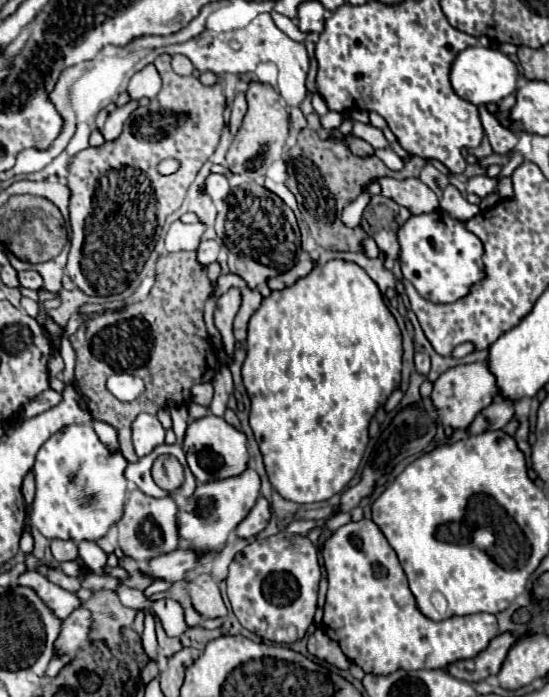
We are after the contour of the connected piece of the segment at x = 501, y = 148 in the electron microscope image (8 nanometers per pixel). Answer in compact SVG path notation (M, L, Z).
M485 105L479 107L479 117L481 117L481 123L483 123L485 135L487 135L489 141L491 141L493 153L497 153L497 155L505 155L505 153L509 153L509 151L515 149L515 145L517 145L517 137L515 137L509 129L501 127L499 121L495 119L495 115L491 115L491 113L487 111Z

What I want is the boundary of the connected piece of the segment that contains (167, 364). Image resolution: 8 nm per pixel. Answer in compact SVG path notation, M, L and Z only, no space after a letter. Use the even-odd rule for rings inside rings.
M195 251L169 253L157 259L155 285L145 301L89 317L79 325L77 333L69 337L77 355L77 389L89 413L119 431L121 453L129 463L137 461L131 445L131 421L139 413L155 415L161 407L189 405L191 383L211 381L217 371L215 357L211 357L211 365L207 365L207 355L215 355L215 349L203 323L203 305L211 293L213 285L205 267L197 261ZM119 371L139 375L145 381L145 391L131 403L121 403L111 393L105 393L107 377Z

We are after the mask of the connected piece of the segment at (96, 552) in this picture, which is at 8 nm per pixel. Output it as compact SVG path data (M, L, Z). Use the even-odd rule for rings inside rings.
M79 541L77 549L79 549L79 557L89 565L89 569L97 575L103 575L103 567L107 563L105 551L97 547L95 541Z

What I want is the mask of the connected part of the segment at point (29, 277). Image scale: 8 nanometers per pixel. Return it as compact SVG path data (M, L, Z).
M19 271L17 277L19 277L21 287L29 287L29 289L35 289L35 291L43 287L43 279L35 271Z

